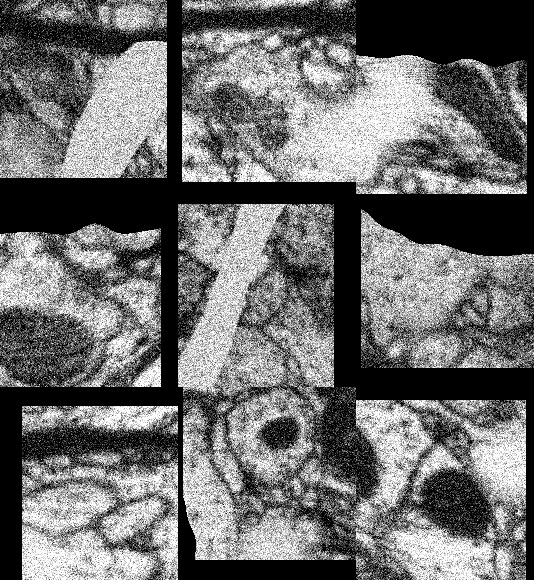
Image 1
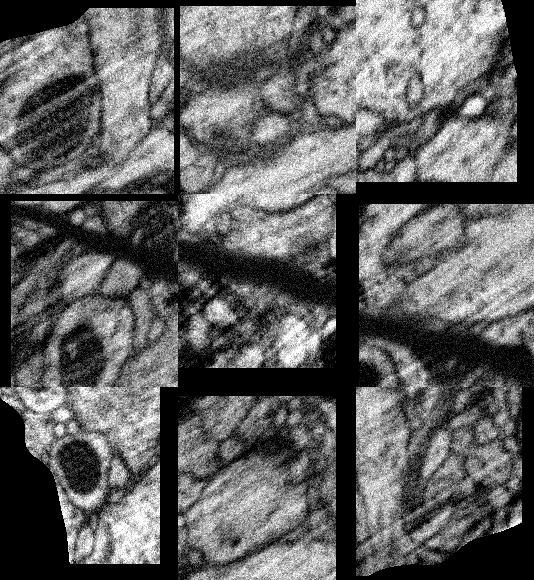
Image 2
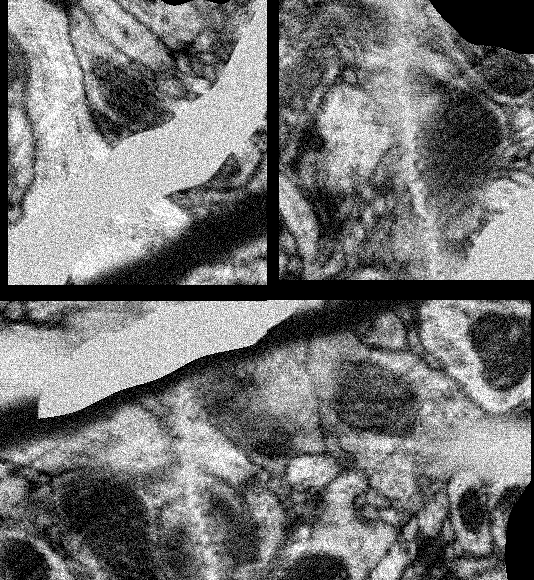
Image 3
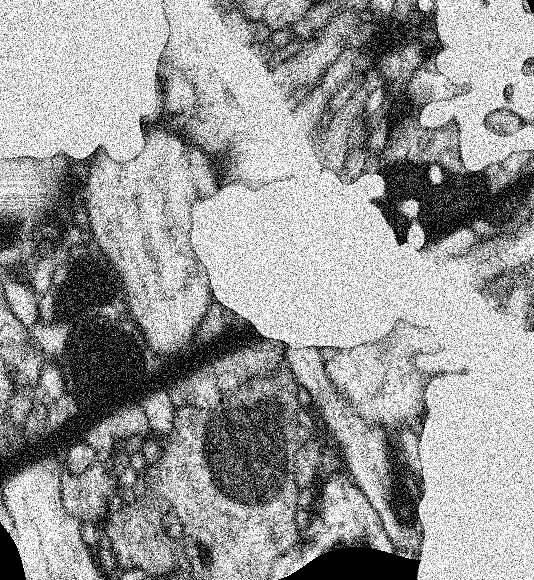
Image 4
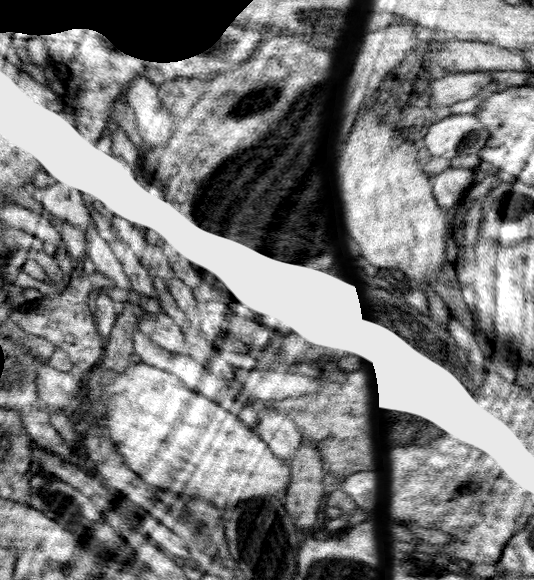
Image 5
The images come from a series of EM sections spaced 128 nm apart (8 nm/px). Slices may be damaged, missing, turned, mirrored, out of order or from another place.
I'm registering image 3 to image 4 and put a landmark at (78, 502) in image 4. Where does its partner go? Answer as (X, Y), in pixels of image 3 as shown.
(393, 573)

